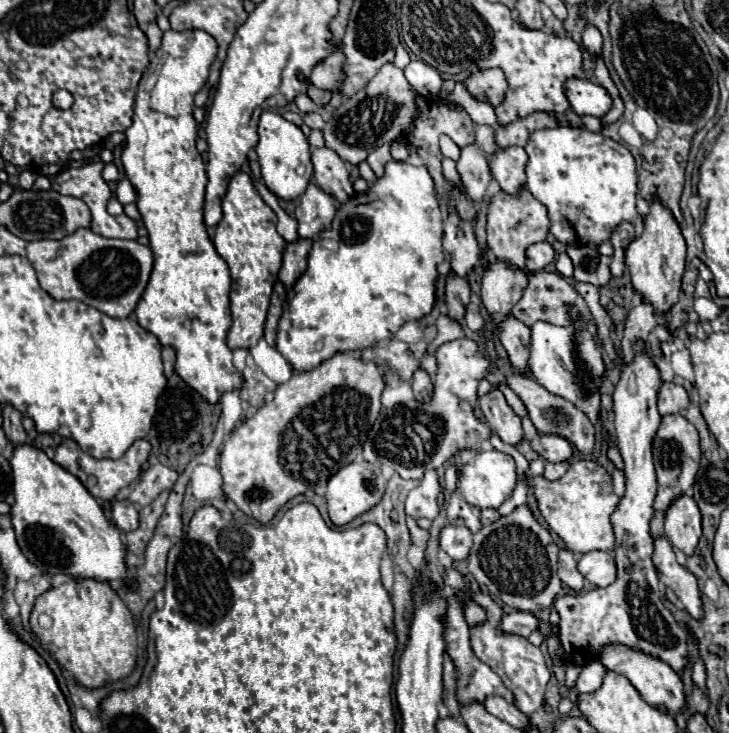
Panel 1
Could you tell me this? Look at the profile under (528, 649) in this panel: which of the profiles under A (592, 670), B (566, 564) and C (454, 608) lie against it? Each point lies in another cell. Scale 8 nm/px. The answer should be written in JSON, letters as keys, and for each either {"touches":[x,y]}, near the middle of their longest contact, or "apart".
{"A":"apart","B":"apart","C":{"touches":[489,667]}}

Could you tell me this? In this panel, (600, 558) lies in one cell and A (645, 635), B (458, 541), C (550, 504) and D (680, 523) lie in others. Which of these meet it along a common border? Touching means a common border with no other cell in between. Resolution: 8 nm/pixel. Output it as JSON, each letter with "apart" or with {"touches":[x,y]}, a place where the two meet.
{"A":{"touches":[616,574]},"B":"apart","C":{"touches":[596,549]},"D":"apart"}

